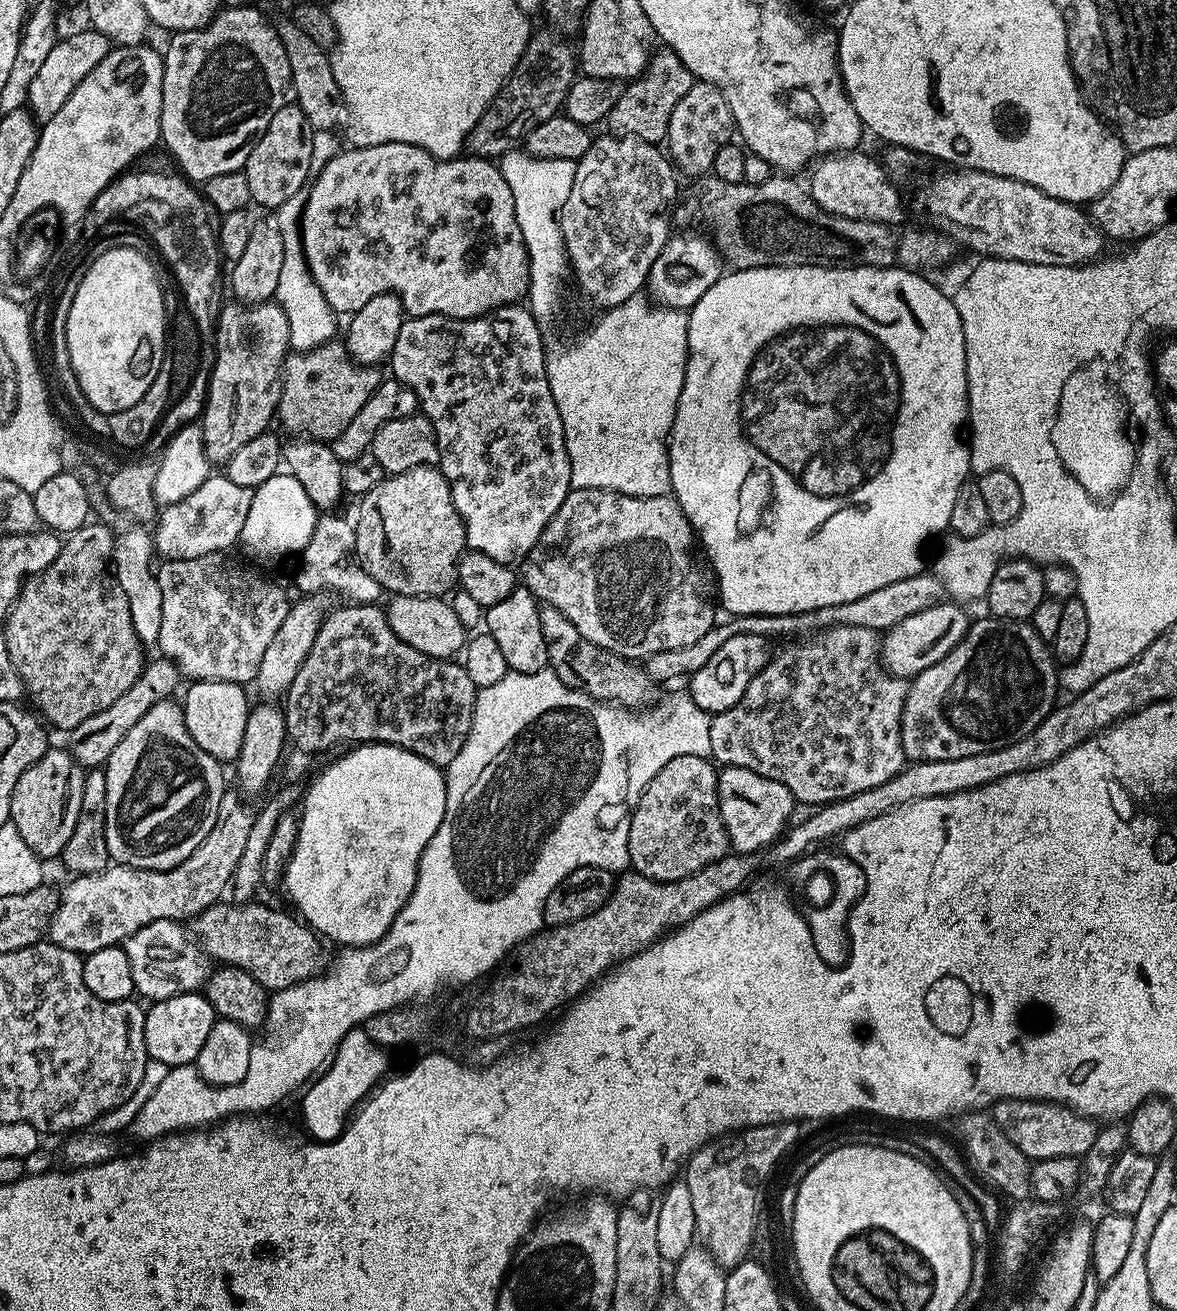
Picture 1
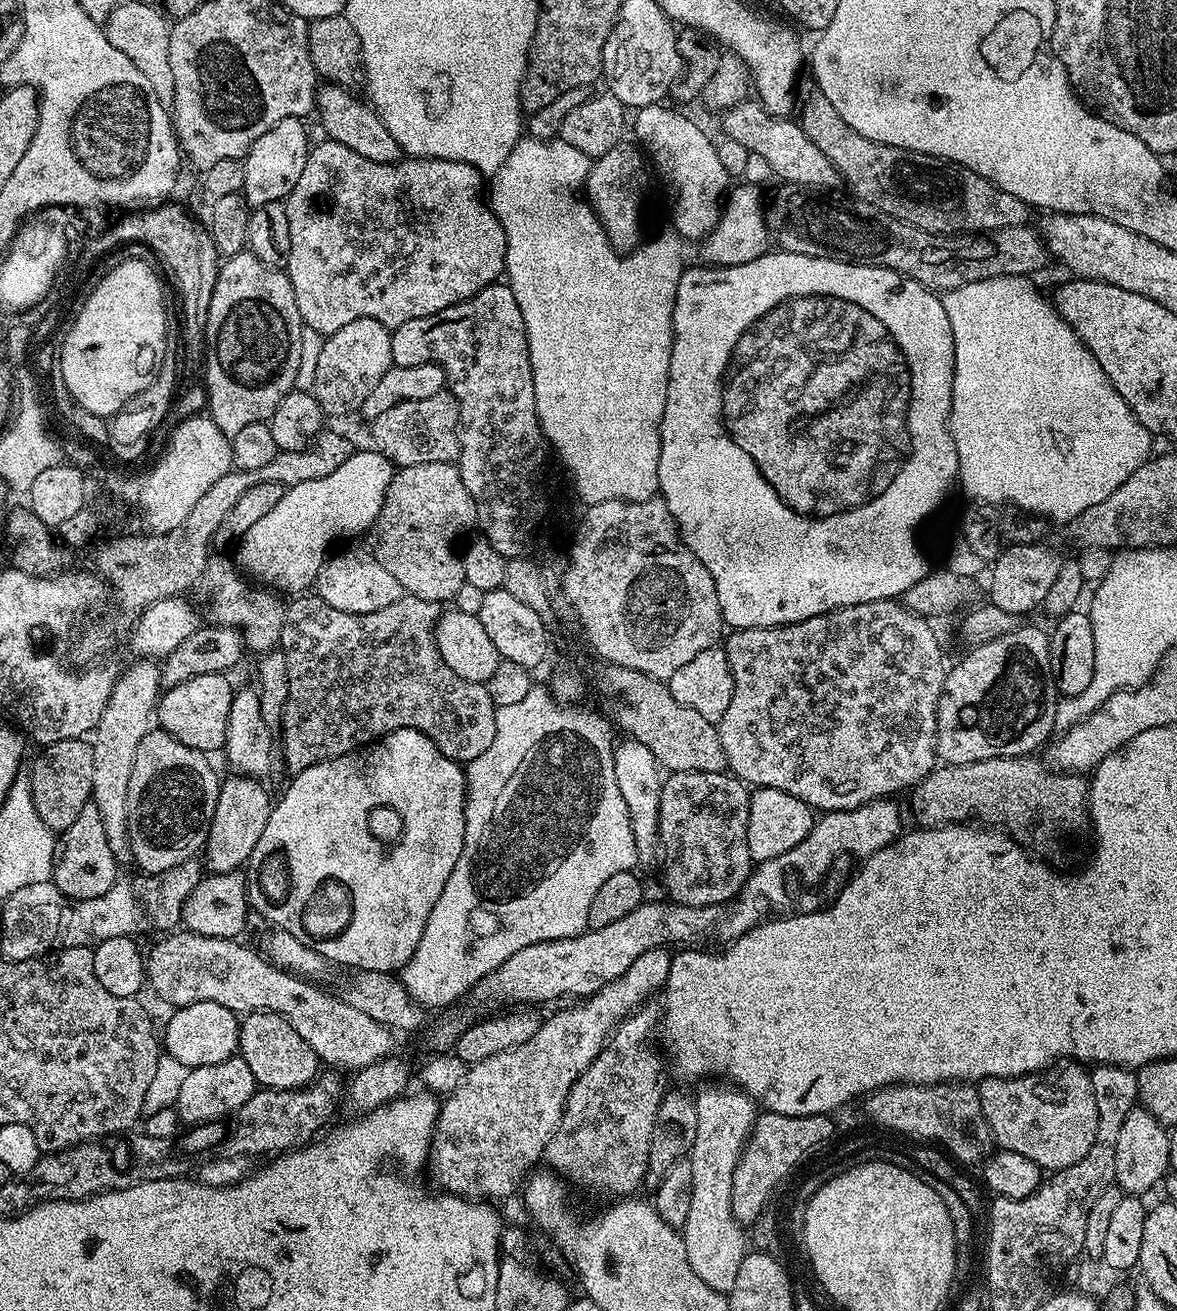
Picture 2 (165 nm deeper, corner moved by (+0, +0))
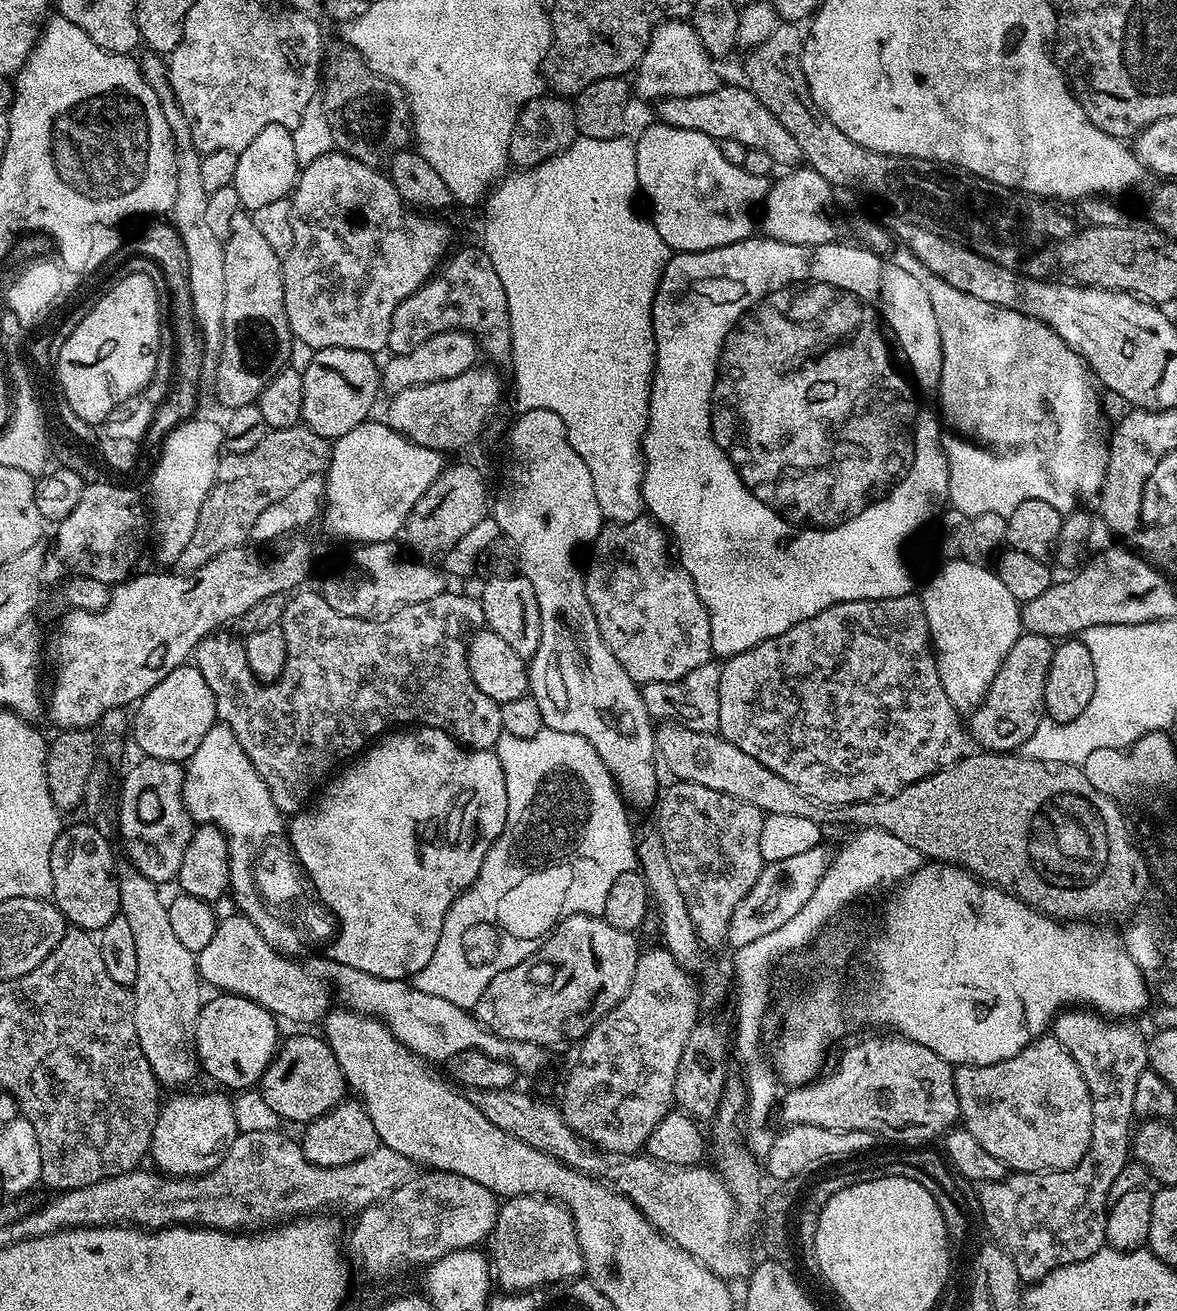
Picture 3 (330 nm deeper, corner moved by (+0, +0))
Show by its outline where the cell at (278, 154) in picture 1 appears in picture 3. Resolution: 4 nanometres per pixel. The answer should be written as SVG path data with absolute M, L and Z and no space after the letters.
M277 124L265 126L254 142L238 153L232 185L234 190L238 190L241 209L253 213L270 202L289 199L292 189L296 187L296 179L300 177L301 167L298 154L294 151L292 129Z

